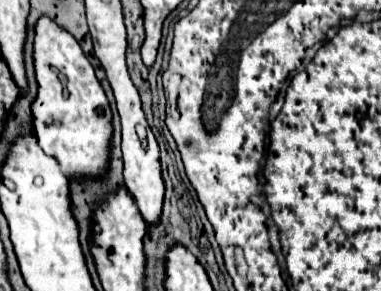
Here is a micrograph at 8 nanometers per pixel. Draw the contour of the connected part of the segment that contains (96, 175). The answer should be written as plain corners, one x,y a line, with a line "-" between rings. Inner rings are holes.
41,18
35,26
35,76
39,82
39,94
33,102
33,126
35,126
35,146
39,146
39,154
51,154
59,166
63,166
63,174
67,174
69,182
85,182
85,180
101,180
109,170
111,158
111,140
113,140
113,116
109,100
95,76
93,66
85,58
79,42
63,28
59,28
53,20

